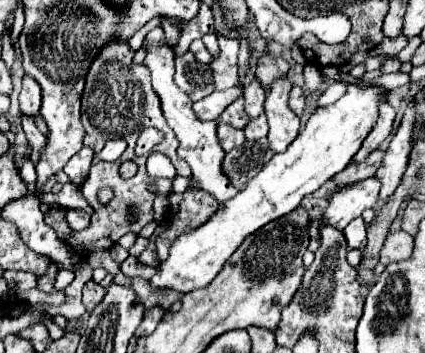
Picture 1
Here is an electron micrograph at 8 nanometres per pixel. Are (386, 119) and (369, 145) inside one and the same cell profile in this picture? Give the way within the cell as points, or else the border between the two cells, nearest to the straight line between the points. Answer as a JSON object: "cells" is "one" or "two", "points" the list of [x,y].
{"cells":"one","points":[[380,132]]}

